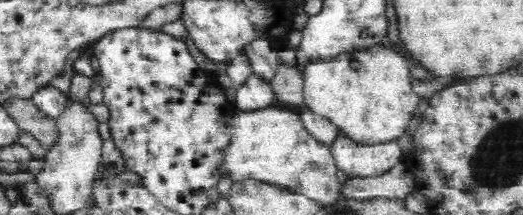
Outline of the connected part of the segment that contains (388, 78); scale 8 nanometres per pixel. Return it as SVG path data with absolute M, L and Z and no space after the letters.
M381 43L371 45L371 47L367 47L367 49L339 53L339 55L329 57L329 59L319 59L318 57L317 59L309 58L301 70L304 79L303 97L305 99L305 104L311 111L313 111L313 113L326 117L329 121L331 121L331 123L334 123L341 132L344 132L353 141L363 143L365 145L375 145L375 143L379 143L381 141L389 141L389 139L401 137L401 135L405 133L405 129L407 129L409 121L411 121L413 111L415 111L420 102L420 97L411 90L411 81L413 76L416 74L416 70L412 68L410 64L411 62L403 58L403 55L399 54L399 52L391 50L391 48L385 48L381 45Z

